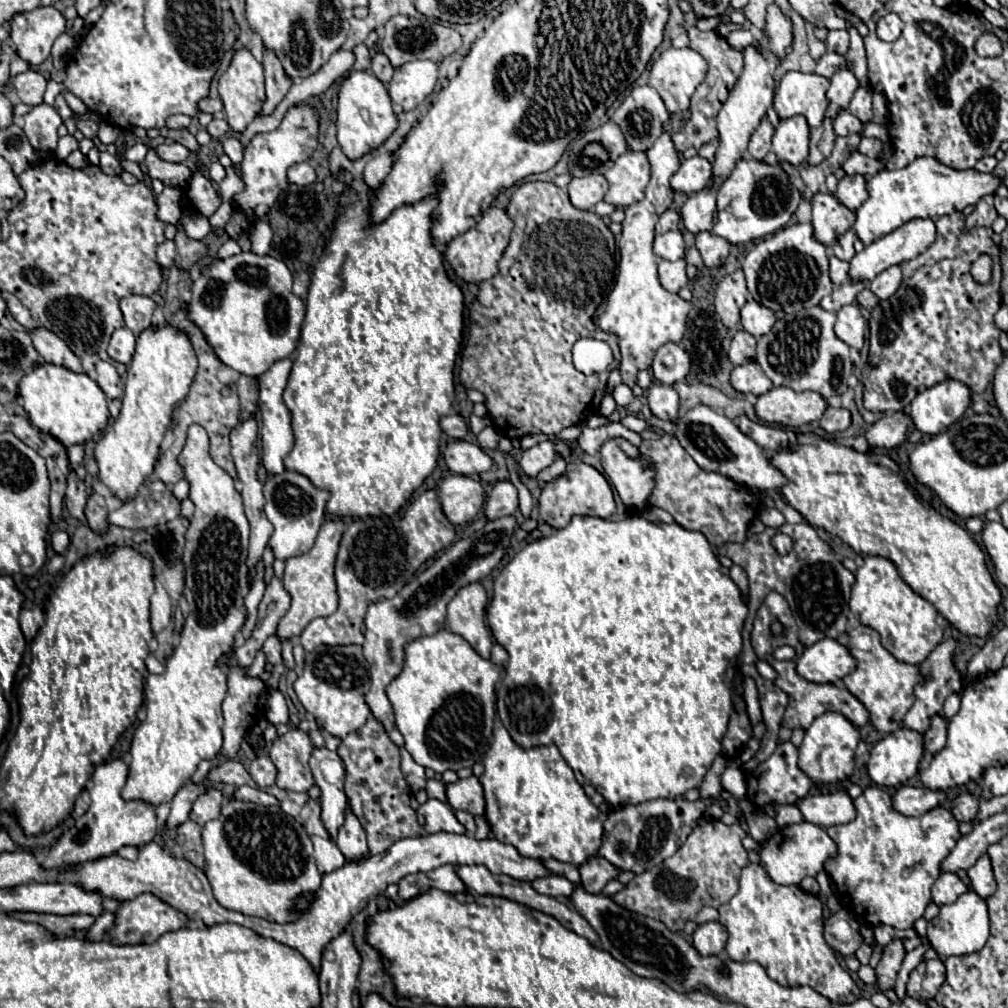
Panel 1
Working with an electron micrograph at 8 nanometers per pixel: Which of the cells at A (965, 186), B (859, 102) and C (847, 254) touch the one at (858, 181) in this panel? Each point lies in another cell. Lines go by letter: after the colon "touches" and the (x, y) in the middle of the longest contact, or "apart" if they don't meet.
A: touches (866, 197)
B: apart
C: apart

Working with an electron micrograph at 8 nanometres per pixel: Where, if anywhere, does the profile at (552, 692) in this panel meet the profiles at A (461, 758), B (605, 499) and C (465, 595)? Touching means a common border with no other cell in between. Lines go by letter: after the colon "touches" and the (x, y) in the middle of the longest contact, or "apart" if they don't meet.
A: touches (495, 694)
B: touches (585, 515)
C: touches (491, 633)

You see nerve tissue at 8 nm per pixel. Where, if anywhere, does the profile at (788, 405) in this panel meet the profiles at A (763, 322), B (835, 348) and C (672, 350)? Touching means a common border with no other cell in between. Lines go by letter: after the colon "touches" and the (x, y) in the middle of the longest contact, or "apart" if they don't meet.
A: apart
B: touches (802, 391)
C: apart

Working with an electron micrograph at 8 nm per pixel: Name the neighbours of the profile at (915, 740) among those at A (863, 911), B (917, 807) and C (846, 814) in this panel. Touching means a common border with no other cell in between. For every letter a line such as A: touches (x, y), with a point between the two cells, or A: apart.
A: touches (880, 787)
B: touches (900, 785)
C: apart

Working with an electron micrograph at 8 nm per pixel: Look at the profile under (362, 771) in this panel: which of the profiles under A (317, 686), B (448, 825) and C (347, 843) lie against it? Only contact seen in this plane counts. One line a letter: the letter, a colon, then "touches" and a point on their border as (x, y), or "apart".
A: touches (358, 727)
B: touches (420, 823)
C: touches (361, 825)

